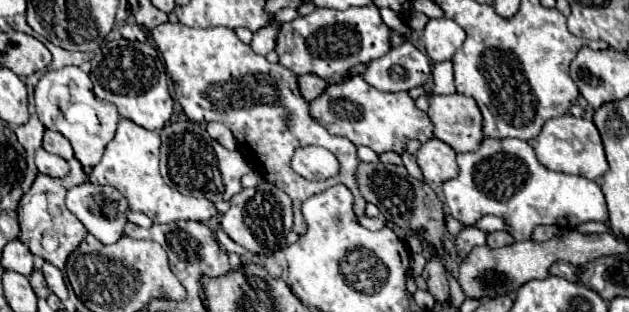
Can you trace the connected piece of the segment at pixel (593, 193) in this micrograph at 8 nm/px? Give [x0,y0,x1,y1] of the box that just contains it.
[442,138,608,240]

